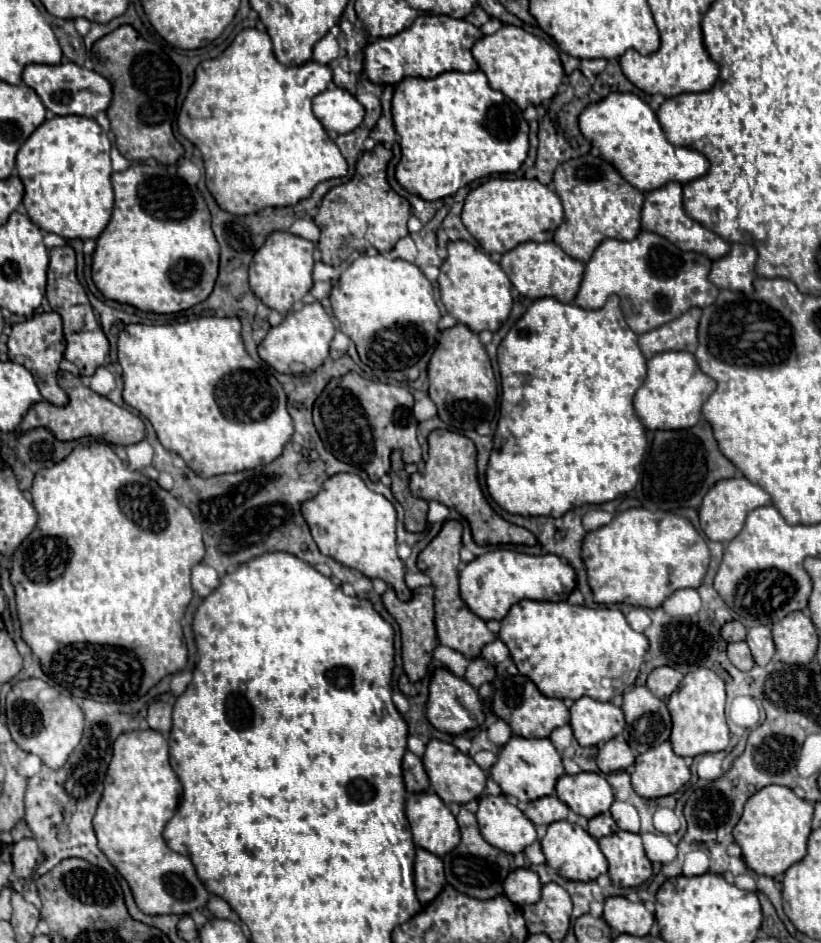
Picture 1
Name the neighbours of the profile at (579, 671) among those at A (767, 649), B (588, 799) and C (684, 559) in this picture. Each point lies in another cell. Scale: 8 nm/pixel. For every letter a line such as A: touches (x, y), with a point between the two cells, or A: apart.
A: apart
B: apart
C: touches (608, 605)

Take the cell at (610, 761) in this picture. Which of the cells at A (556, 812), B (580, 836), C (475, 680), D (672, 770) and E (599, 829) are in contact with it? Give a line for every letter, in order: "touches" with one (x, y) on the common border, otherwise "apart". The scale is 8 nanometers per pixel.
A: apart
B: apart
C: apart
D: touches (633, 763)
E: apart

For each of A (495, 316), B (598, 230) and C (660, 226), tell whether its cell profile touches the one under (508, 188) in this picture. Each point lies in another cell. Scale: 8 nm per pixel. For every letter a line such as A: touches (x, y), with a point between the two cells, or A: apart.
A: touches (483, 250)
B: touches (562, 209)
C: apart

